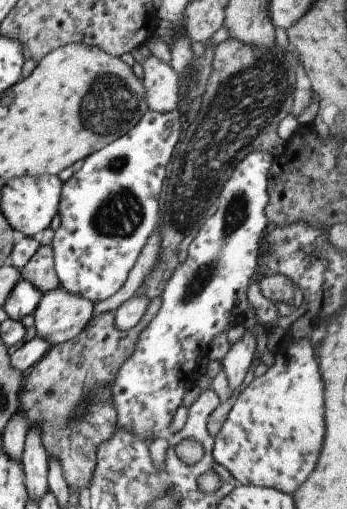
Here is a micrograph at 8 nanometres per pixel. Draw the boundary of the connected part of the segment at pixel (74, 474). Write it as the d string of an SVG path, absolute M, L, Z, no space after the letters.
M114 310L98 315L89 321L80 335L68 342L55 345L48 353L38 360L25 374L20 389L20 404L28 416L28 428L39 423L42 441L49 457L59 459L69 490L83 490L85 493L91 486L91 478L96 467L97 447L109 440L118 430L118 420L112 399L112 385L119 367L134 351L139 334L133 330L121 332L114 325Z

